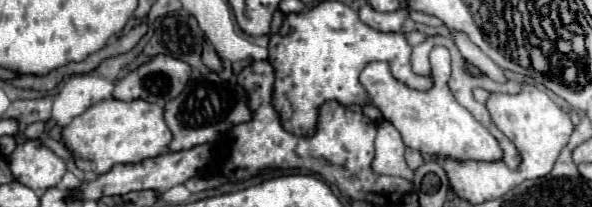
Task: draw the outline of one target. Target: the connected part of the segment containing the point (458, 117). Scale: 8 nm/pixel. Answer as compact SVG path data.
M435 46L431 50L431 70L435 86L427 92L417 92L407 88L403 82L395 80L389 72L385 62L373 64L361 72L361 84L369 90L373 104L383 112L383 116L393 122L393 126L401 132L405 146L419 150L427 156L441 156L453 160L483 160L483 162L497 162L503 158L503 150L493 134L479 124L469 110L459 106L447 88L449 80L449 50L445 46Z

